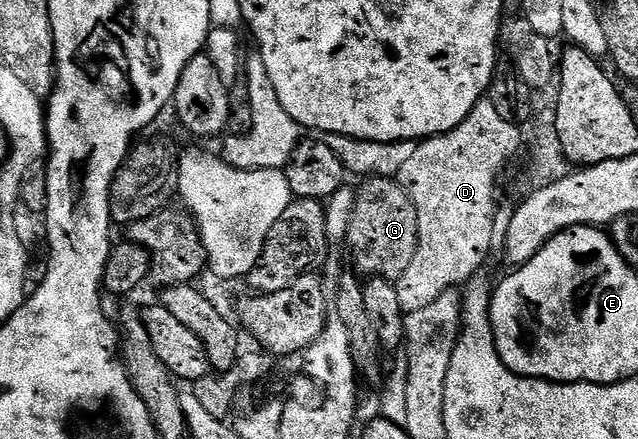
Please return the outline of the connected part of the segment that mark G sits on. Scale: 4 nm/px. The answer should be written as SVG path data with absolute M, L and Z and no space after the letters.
M373 176L360 184L363 185L358 185L355 193L355 205L345 241L346 247L351 247L354 271L363 278L398 282L413 263L413 254L417 254L417 210L398 179Z

